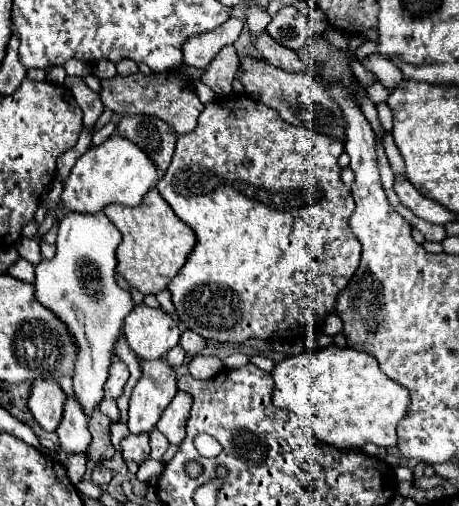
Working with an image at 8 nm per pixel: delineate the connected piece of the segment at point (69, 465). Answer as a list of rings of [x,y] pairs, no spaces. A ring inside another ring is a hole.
[[[72,455],[68,457],[68,461],[64,463],[66,471],[68,471],[68,477],[74,485],[78,485],[82,479],[84,479],[84,473],[86,473],[86,457],[84,455]]]

